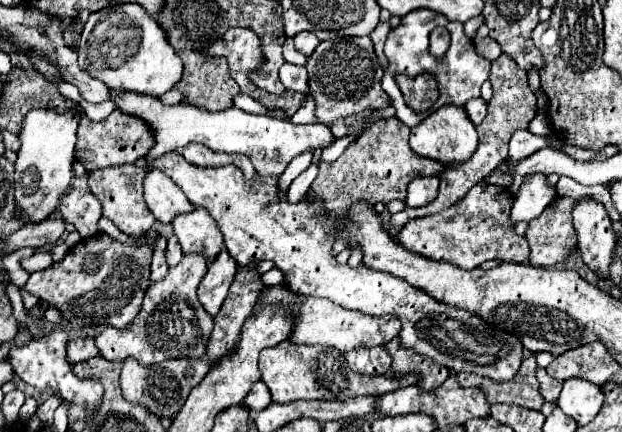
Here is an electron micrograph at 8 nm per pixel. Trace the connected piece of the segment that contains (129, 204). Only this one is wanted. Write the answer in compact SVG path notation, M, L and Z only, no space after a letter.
M137 163L133 165L119 165L119 167L105 167L97 171L88 172L87 183L91 192L101 201L103 205L103 217L111 219L123 233L139 237L151 229L155 223L155 217L147 209L143 201L143 179L145 169Z

